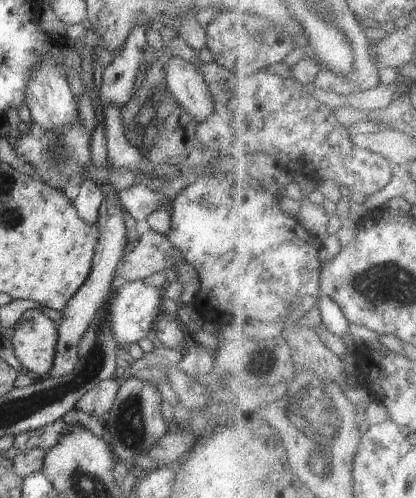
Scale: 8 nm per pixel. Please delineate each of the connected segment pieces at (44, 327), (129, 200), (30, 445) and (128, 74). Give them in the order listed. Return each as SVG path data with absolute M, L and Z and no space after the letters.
M36 308L26 310L12 329L11 345L22 368L38 374L39 378L47 377L54 364L58 325Z
M146 184L117 191L122 207L134 220L146 220L160 206L168 206L171 200L164 194L154 192Z
M63 419L55 420L52 424L47 424L42 428L18 434L18 436L15 436L13 446L18 454L35 448L48 450L48 448L52 448L52 446L61 442L64 432L66 432L66 423Z
M136 26L124 41L122 52L104 67L100 80L99 99L101 104L124 106L134 92L138 68L146 50L146 27Z

